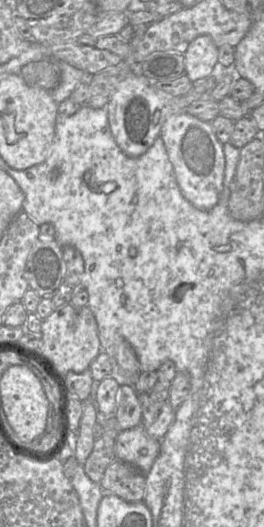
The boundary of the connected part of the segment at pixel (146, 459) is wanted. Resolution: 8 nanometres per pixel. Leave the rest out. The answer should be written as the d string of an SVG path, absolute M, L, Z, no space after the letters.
M142 425L120 431L115 442L116 458L147 473L158 457L160 441L151 437Z

